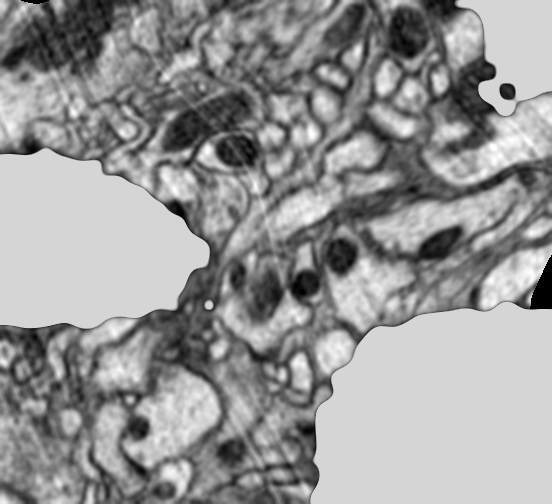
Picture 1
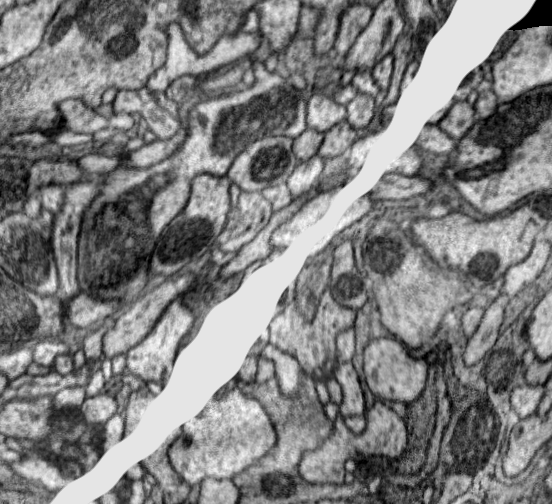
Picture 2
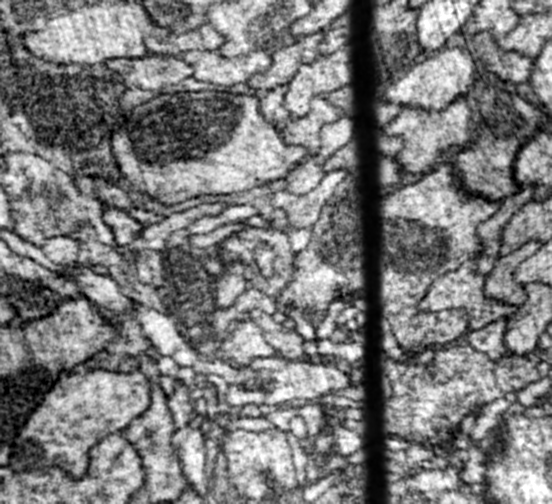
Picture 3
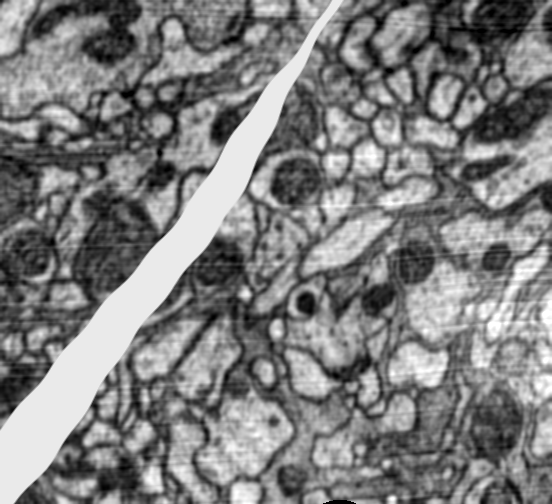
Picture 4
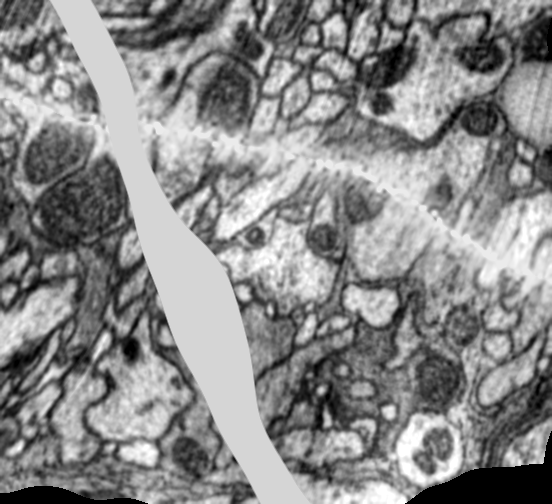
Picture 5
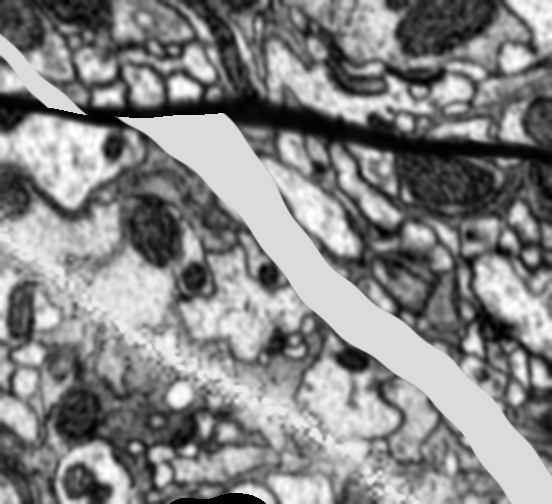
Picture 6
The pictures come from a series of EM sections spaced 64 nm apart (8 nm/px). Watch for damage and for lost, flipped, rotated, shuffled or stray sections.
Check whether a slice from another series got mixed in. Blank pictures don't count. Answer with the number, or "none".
3

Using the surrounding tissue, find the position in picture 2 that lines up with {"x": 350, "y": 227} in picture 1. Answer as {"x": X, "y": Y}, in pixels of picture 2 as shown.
{"x": 392, "y": 224}

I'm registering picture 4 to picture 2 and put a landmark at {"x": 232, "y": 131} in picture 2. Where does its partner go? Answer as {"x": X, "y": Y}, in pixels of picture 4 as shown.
{"x": 224, "y": 127}

